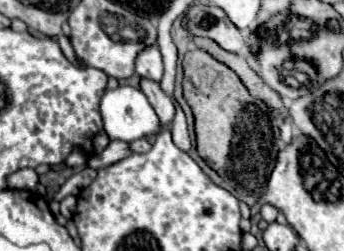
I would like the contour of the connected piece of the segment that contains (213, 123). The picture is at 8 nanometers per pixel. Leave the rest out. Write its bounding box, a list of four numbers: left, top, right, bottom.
[183,50,275,194]

